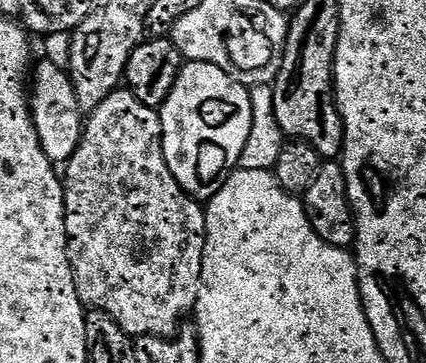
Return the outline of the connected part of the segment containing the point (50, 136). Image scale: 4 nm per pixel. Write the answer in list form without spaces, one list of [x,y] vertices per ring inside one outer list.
[[[42,62],[37,66],[38,63],[33,67],[32,85],[28,90],[30,115],[48,160],[55,164],[65,164],[70,161],[82,139],[84,114],[78,108],[69,73],[63,67],[61,70],[54,62]]]

